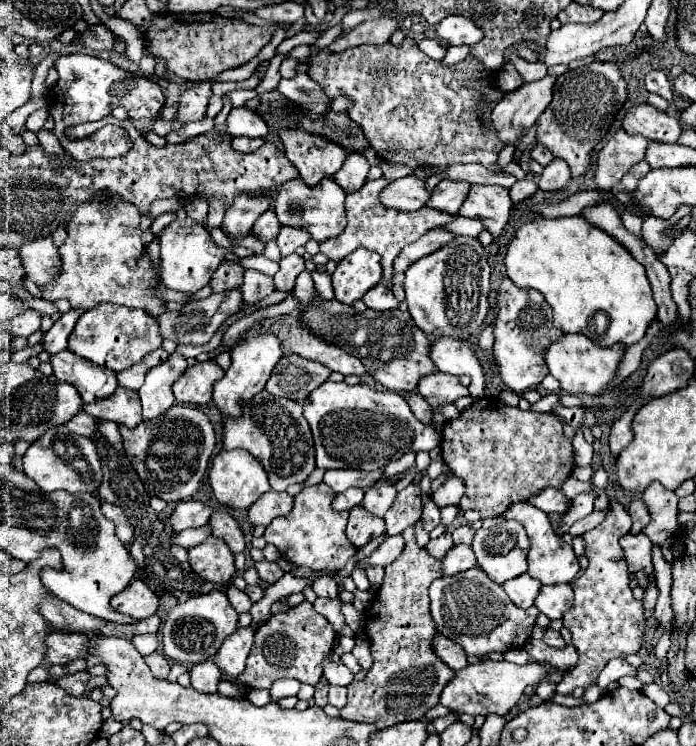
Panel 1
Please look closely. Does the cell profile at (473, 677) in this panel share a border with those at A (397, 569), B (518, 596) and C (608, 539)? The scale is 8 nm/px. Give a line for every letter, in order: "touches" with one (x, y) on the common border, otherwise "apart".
A: touches (445, 686)
B: apart
C: touches (561, 678)

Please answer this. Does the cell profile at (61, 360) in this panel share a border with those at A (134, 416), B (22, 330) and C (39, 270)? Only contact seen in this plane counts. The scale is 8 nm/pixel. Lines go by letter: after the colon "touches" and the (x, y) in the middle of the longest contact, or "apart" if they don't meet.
A: touches (102, 398)
B: apart
C: apart

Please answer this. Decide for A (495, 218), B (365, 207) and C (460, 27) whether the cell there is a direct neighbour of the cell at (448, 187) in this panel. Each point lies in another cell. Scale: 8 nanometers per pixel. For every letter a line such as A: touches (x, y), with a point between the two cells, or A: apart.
A: touches (464, 199)
B: touches (441, 210)
C: apart

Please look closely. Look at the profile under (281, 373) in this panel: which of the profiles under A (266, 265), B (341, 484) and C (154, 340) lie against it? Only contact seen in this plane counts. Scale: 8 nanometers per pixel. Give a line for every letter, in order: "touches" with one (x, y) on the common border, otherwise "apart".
A: apart
B: apart
C: apart

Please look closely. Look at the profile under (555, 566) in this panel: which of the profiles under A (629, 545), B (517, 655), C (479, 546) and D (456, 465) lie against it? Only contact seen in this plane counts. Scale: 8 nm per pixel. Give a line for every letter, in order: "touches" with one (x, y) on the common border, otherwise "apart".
A: apart
B: apart
C: touches (528, 539)
D: touches (510, 503)

